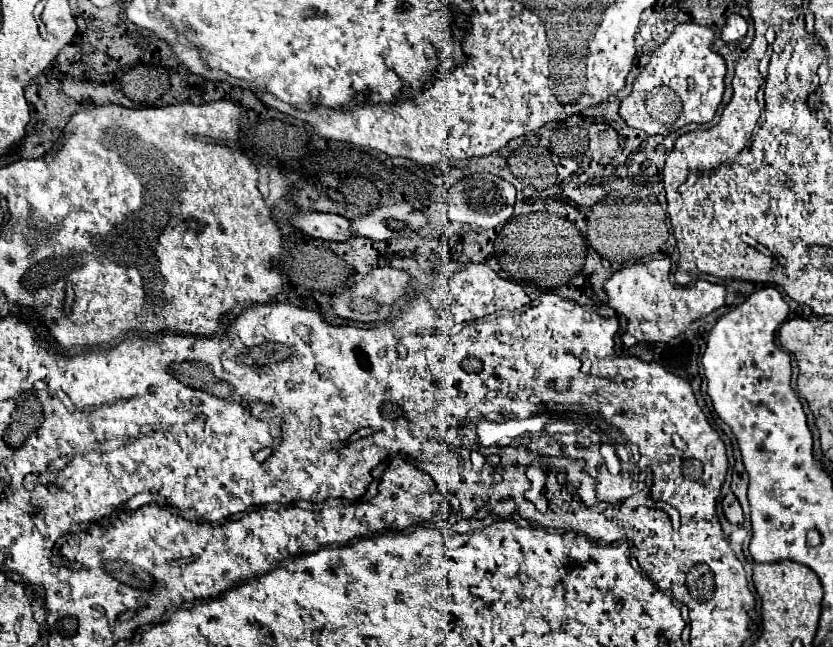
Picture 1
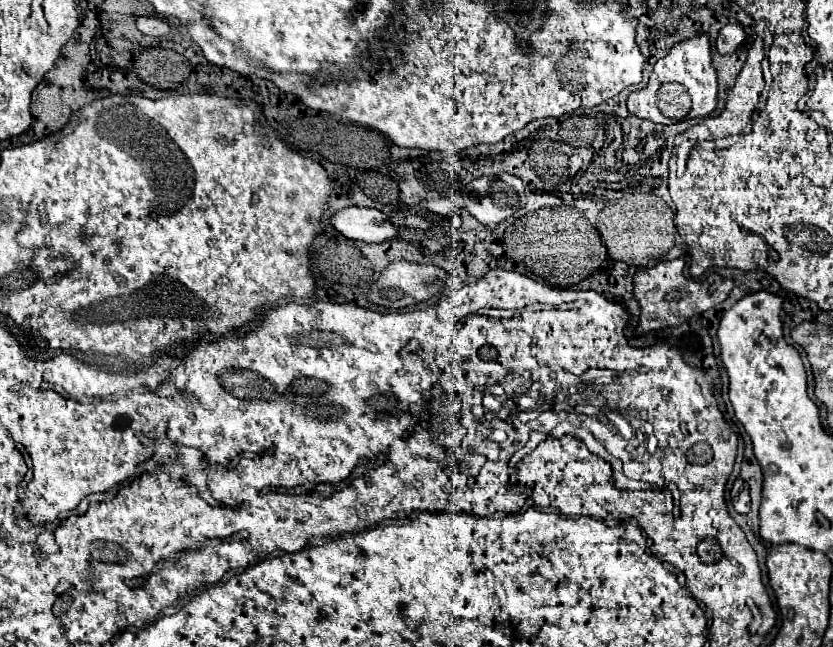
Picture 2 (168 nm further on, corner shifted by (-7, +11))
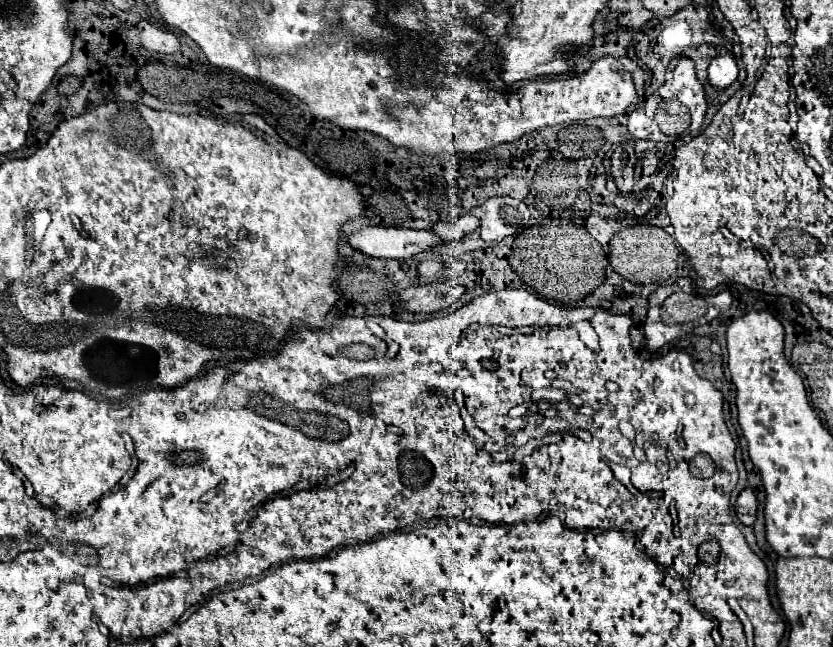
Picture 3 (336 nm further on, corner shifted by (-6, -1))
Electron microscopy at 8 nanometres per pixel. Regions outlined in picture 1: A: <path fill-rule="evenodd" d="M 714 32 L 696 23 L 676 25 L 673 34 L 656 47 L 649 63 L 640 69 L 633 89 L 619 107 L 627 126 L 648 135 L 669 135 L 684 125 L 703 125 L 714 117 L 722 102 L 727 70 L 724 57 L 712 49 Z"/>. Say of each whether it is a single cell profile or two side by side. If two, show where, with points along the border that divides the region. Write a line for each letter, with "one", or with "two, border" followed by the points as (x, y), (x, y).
A: one

